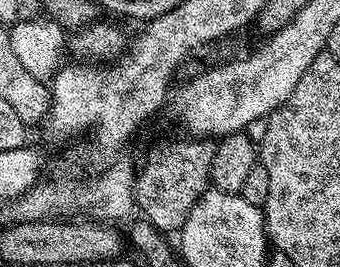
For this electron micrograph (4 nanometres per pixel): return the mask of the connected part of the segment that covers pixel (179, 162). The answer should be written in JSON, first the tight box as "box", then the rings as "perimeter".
{"box":[134,139,215,235],"perimeter":[[[210,139],[185,140],[152,146],[134,179],[134,200],[140,213],[142,209],[141,216],[166,235],[177,234],[181,230],[192,207],[210,185],[215,142]]]}

